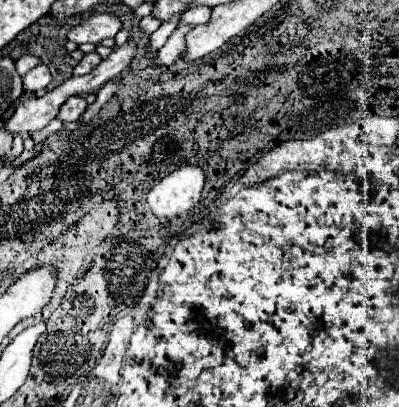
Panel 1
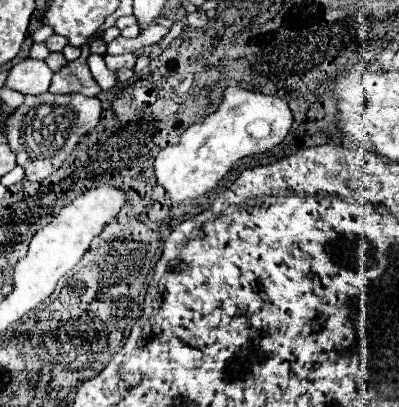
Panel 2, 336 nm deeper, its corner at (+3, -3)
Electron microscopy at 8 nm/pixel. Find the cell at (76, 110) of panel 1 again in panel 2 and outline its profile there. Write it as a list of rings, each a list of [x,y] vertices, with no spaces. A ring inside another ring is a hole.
[[[39,94],[25,96],[25,102],[5,120],[3,136],[9,148],[17,156],[17,164],[25,170],[29,182],[41,182],[51,176],[69,158],[79,138],[91,132],[101,118],[99,98],[89,98],[83,94]]]

